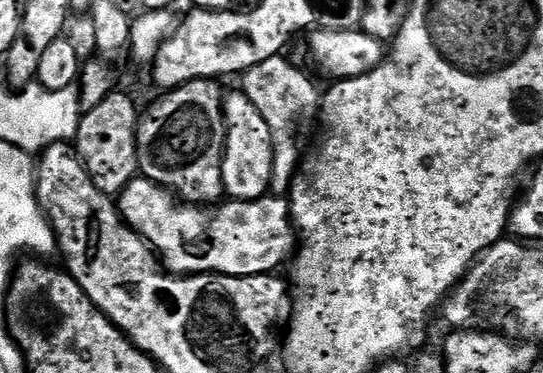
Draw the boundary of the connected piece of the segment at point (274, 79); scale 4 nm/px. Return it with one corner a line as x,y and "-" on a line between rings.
280,54
273,58
268,58
266,62
261,62
253,66
247,72
242,73
241,90
257,106
257,114
265,118
265,123
269,126
269,134
273,138
273,150
275,151
275,161
273,162
273,178
271,179
271,192
276,197
286,197
291,191
291,182
295,178
296,172
301,167
301,155
299,156
299,140
295,135
299,132
299,123
302,120
316,119
321,108
321,88
318,88
301,69
295,64
290,64
286,60
286,55

